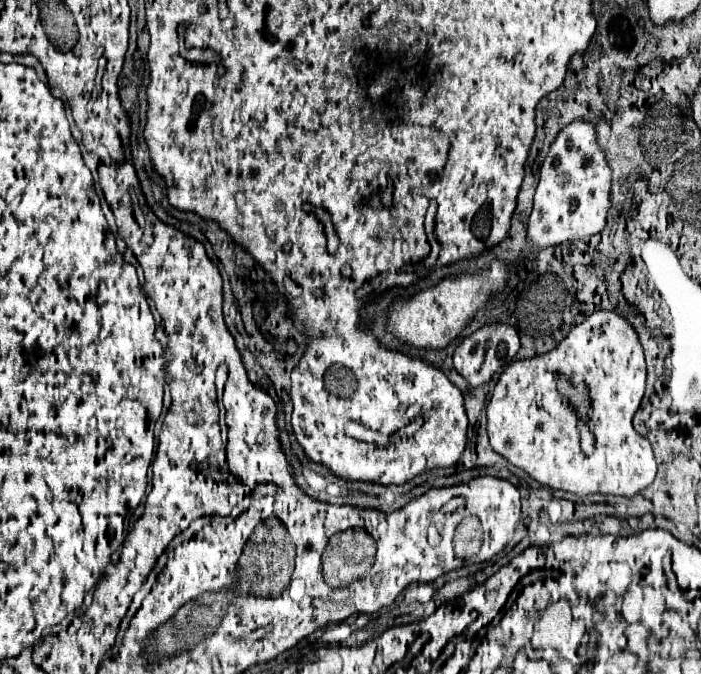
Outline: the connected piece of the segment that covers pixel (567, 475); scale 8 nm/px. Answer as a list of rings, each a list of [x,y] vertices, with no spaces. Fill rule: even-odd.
[[[595,311],[589,319],[571,329],[571,333],[551,351],[537,355],[533,359],[511,361],[509,367],[501,373],[491,401],[487,405],[487,433],[493,451],[505,457],[515,467],[527,471],[541,485],[567,489],[577,495],[602,493],[633,497],[653,483],[657,475],[657,461],[651,443],[633,429],[633,415],[637,413],[643,395],[645,395],[645,359],[641,343],[633,327],[619,317],[615,311]],[[555,371],[571,381],[585,381],[591,399],[593,411],[591,425],[595,425],[597,451],[588,456],[581,451],[581,427],[587,425],[583,415],[573,409],[573,405],[558,393]]]

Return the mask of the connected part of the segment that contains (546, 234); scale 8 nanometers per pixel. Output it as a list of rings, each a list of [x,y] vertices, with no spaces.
[[[573,121],[553,141],[545,163],[539,171],[541,179],[535,193],[531,221],[527,225],[527,247],[533,253],[571,239],[585,239],[605,227],[609,209],[611,169],[595,141],[595,125],[589,121]]]

